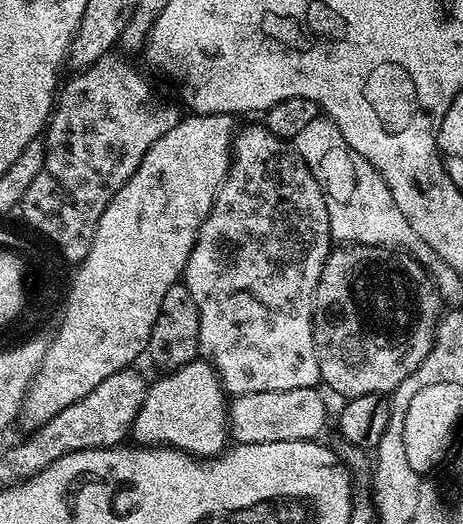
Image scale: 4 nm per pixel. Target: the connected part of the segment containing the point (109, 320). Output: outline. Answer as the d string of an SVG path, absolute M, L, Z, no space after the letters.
M232 114L182 117L175 128L167 132L167 136L151 144L131 180L127 180L127 184L123 184L123 188L119 188L107 204L97 244L80 278L77 278L76 290L73 290L68 322L53 350L45 351L49 358L43 379L30 395L30 408L23 413L24 420L33 422L34 427L42 426L63 412L63 408L83 400L83 396L87 396L95 384L103 384L107 376L130 369L136 363L133 361L148 351L163 298L184 275L193 245L197 243L197 234L207 215L213 211L213 202L217 199L225 175L229 173L235 143L233 122L235 118Z

